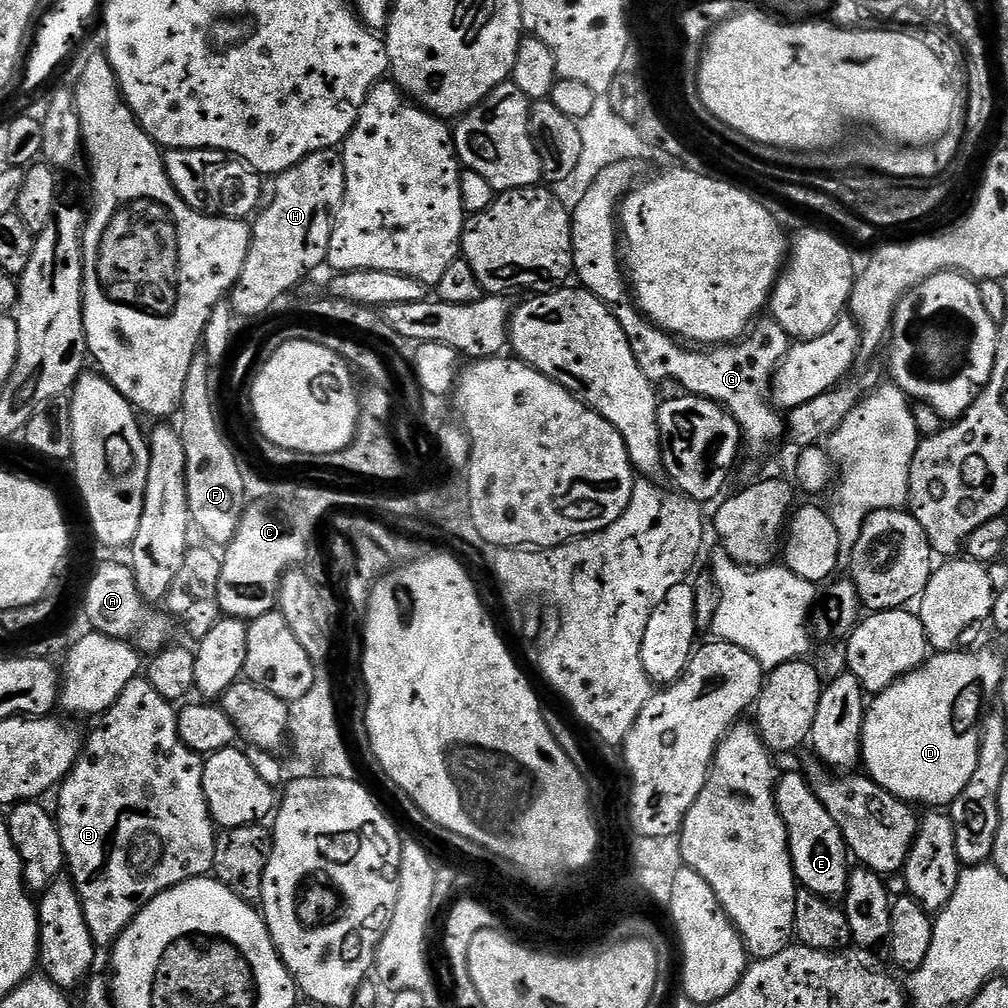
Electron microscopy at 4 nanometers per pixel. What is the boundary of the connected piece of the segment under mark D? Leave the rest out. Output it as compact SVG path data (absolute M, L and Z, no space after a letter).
M960 651L936 652L935 654L929 655L921 668L915 668L910 674L903 676L901 680L895 680L886 690L875 693L871 697L870 703L867 705L864 713L864 729L862 730L862 742L860 743L863 771L875 784L882 786L882 790L894 794L900 800L907 800L913 806L928 804L924 806L932 810L944 810L951 806L954 798L958 798L958 794L962 794L962 790L966 787L966 782L974 775L974 766L978 766L978 746L980 745L979 727L982 723L980 703L984 700L984 680L999 682L1006 675L1004 660L998 653Z

